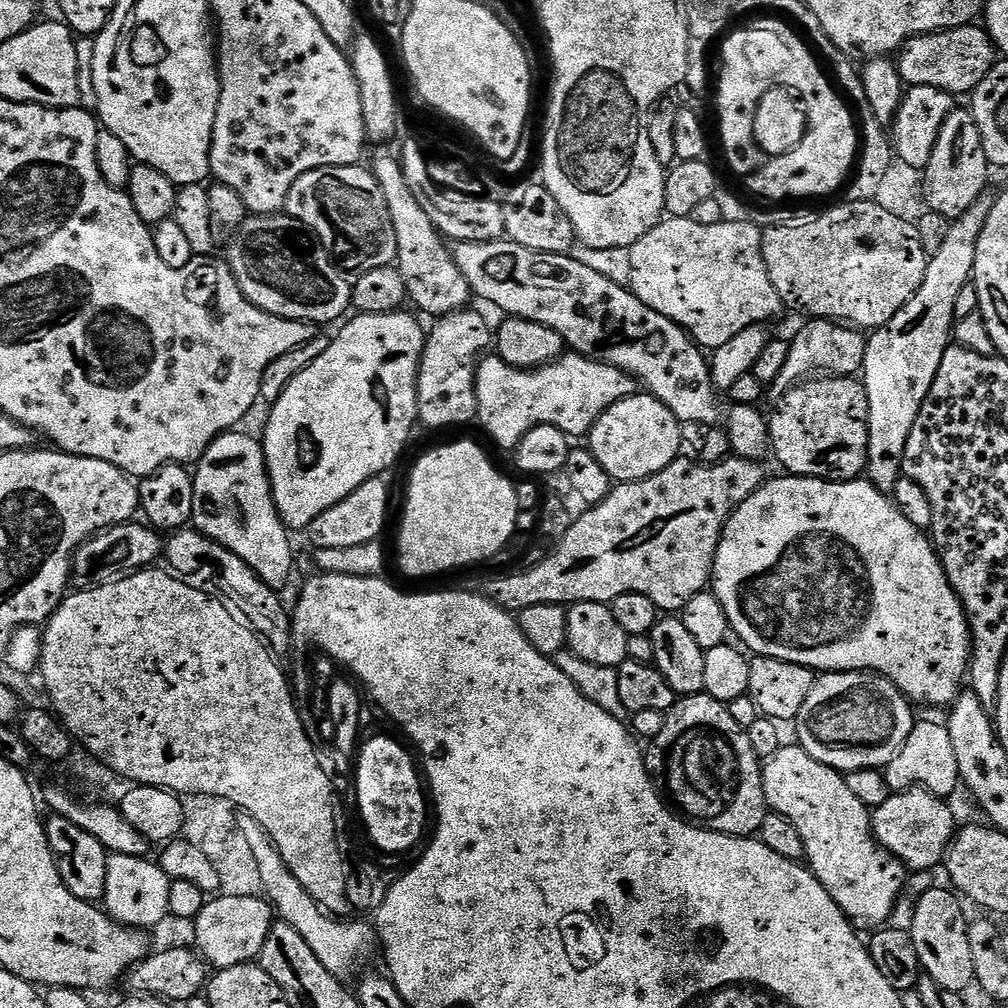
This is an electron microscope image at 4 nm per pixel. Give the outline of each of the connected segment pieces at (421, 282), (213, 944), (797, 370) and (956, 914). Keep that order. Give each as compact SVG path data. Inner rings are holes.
M376 156L370 163L372 176L382 186L382 194L386 198L386 206L390 210L390 218L394 218L394 234L398 234L398 267L406 282L408 300L416 303L432 318L448 316L469 307L468 299L473 299L472 288L466 282L462 270L458 270L452 258L452 248L445 237L426 218L426 210L418 206L418 198L410 194L410 186L406 186L404 165L392 156Z
M217 895L205 903L199 918L194 922L195 947L199 955L218 970L251 963L259 957L275 920L273 905L265 897Z
M809 319L800 328L796 337L791 337L790 354L786 354L786 363L782 365L782 374L774 378L770 385L773 397L779 398L788 393L788 389L815 377L817 374L826 376L855 377L864 367L866 346L868 341L863 331L851 326L841 326L831 320Z
M933 887L915 901L913 908L916 909L912 912L910 931L914 950L918 950L920 967L926 973L927 979L938 982L938 986L946 990L964 994L967 993L968 987L973 987L976 975L968 937L970 921L963 916L961 901L961 897L955 891L947 887Z

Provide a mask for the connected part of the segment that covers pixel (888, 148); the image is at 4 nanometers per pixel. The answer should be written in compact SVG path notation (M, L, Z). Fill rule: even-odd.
M825 43L823 47L825 54L832 59L833 68L830 68L831 75L834 77L835 83L842 89L843 95L858 109L858 120L862 125L862 147L858 152L858 167L855 169L854 179L847 185L847 199L851 202L875 200L878 190L881 189L882 178L885 177L886 170L890 168L894 161L892 141L886 131L886 126L875 117L873 110L870 108L869 99L866 98L861 69L849 57L844 56L842 50L838 50L834 45Z

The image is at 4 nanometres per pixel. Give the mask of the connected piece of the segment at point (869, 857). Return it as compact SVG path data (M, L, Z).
M788 746L781 747L780 752L774 754L772 759L763 765L762 775L764 777L764 799L767 807L780 816L785 816L790 822L794 822L794 826L798 826L798 834L802 834L802 842L804 843L807 867L810 869L812 875L818 878L818 882L826 890L826 894L830 894L830 898L834 898L834 902L840 907L842 914L846 914L846 918L852 924L852 927L857 930L863 930L863 928L868 928L867 930L879 930L885 927L885 925L891 921L888 919L891 918L892 911L896 908L896 903L902 900L906 869L899 858L887 852L887 850L876 841L875 836L872 834L870 809L862 802L858 802L858 798L854 798L854 793L850 790L847 779L830 766L826 766L822 762L815 760L805 748L799 746L793 746L793 748L788 748Z

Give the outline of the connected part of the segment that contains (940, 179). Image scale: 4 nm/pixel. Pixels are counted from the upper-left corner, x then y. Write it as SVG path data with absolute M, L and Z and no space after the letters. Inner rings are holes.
M954 110L946 118L938 142L930 154L928 167L923 169L923 196L927 211L949 218L966 214L974 202L989 187L990 165L982 150L982 138L971 111Z

